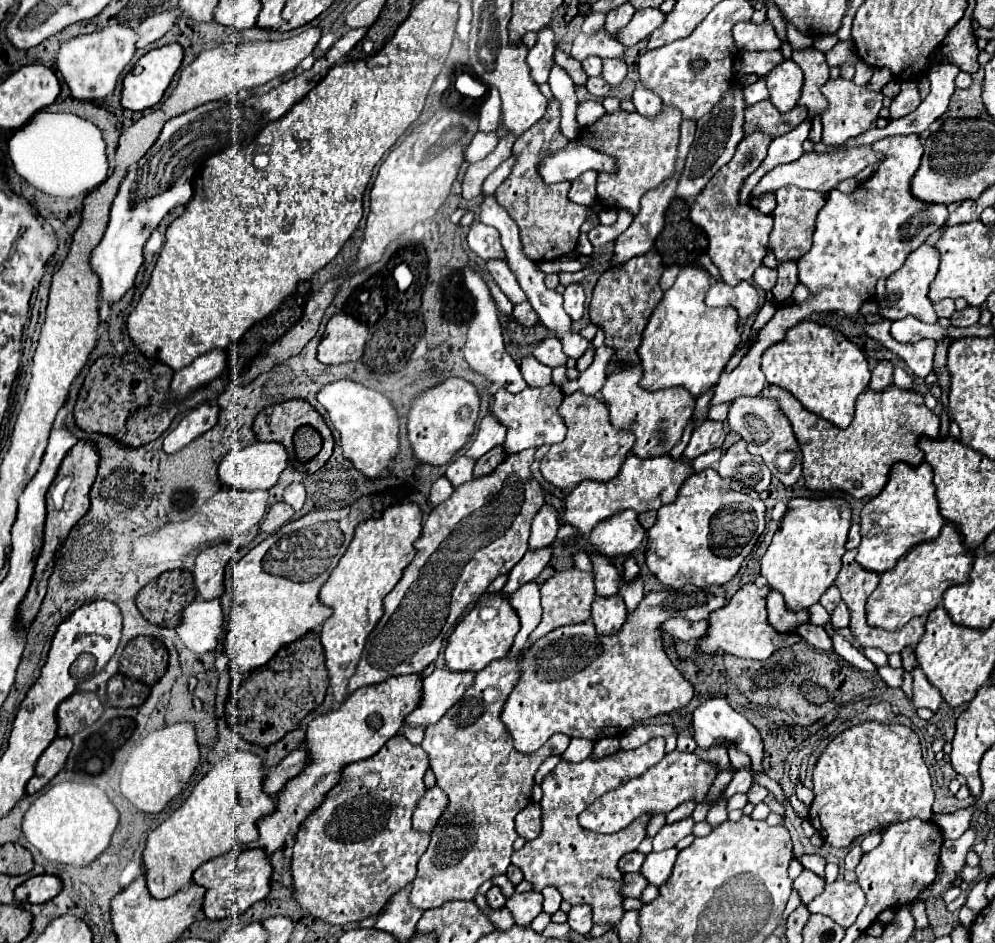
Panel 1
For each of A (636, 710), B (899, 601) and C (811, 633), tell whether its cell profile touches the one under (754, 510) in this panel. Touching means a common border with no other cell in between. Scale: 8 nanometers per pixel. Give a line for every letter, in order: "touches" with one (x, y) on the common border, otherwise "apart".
A: touches (696, 586)
B: apart
C: apart

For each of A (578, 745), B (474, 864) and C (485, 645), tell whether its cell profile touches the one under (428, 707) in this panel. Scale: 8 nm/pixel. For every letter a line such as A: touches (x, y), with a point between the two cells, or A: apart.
A: apart
B: touches (454, 702)
C: touches (459, 671)

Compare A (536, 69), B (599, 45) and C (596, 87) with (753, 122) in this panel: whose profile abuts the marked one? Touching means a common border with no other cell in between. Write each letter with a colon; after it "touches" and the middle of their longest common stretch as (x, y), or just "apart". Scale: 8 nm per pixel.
A: apart
B: apart
C: apart

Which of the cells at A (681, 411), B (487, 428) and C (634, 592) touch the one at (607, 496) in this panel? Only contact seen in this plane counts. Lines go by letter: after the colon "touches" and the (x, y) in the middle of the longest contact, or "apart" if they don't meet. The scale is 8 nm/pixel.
A: touches (648, 457)
B: apart
C: apart

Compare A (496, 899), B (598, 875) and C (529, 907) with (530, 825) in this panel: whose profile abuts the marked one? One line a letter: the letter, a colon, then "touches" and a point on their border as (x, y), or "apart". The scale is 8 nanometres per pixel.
A: apart
B: touches (541, 823)
C: apart

